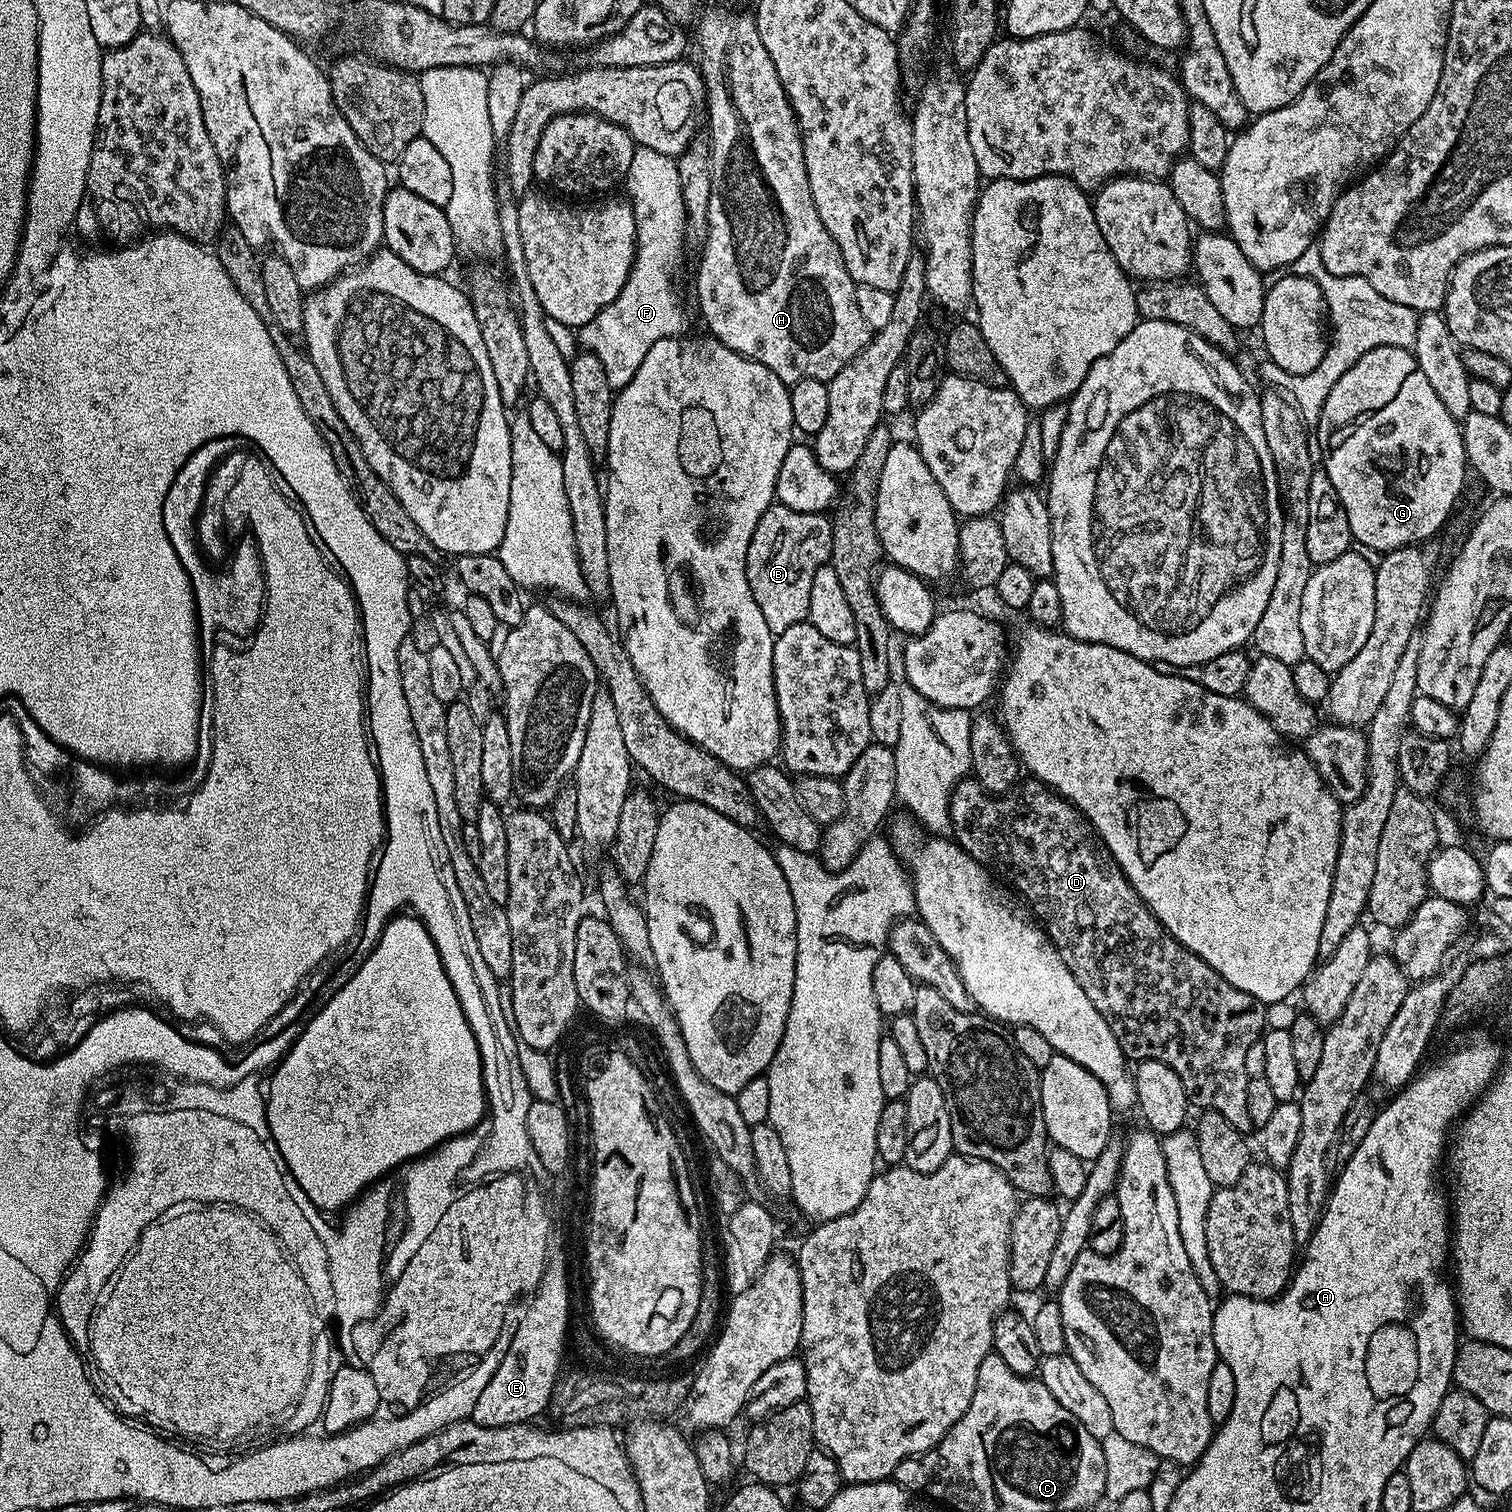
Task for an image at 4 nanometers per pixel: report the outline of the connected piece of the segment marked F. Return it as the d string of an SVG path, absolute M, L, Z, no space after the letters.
M636 148L634 158L630 162L630 170L626 177L628 184L627 199L634 210L636 223L636 257L632 263L630 274L626 278L626 286L590 322L586 322L578 330L578 344L585 352L592 352L598 362L606 369L606 379L614 390L624 387L638 374L638 366L642 366L642 358L654 346L654 342L664 340L667 336L680 336L684 328L684 312L680 309L680 300L676 297L676 288L672 285L672 267L680 256L680 247L684 244L684 232L688 228L688 211L682 198L682 182L677 161L671 156L660 154L649 148Z

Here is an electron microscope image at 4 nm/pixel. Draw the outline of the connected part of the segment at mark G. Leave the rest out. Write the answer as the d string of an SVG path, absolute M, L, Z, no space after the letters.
M1426 374L1414 375L1406 381L1405 389L1400 396L1376 416L1376 420L1368 420L1340 452L1328 452L1328 461L1322 464L1330 482L1334 482L1334 490L1338 490L1338 498L1342 506L1354 506L1354 478L1357 471L1374 474L1373 480L1366 480L1367 488L1363 502L1360 503L1360 524L1352 527L1352 539L1357 545L1365 544L1380 554L1387 554L1408 545L1419 545L1433 539L1435 532L1448 520L1460 491L1464 488L1464 472L1466 473L1466 457L1464 454L1464 433L1461 425L1442 406L1442 398L1434 394L1434 386L1426 379Z

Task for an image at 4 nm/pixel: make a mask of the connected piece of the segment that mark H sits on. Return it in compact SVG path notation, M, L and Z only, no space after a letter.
M740 17L740 23L736 24L736 28L732 28L726 47L726 51L732 56L732 81L726 85L726 91L730 94L730 104L740 104L740 112L744 112L744 120L748 120L748 132L752 132L752 144L756 144L756 156L760 156L760 168L764 168L764 172L732 172L732 168L728 168L728 144L732 144L732 140L710 140L709 160L712 164L710 207L707 210L708 226L704 230L706 240L696 278L698 306L711 335L722 341L728 348L766 366L772 373L777 374L783 384L791 386L800 380L805 380L807 376L827 382L833 380L838 370L842 370L863 350L872 339L874 332L862 318L862 310L858 310L856 305L857 283L850 278L842 254L830 234L828 224L820 217L820 212L816 209L819 208L818 202L810 190L810 178L804 161L804 138L800 134L796 111L792 108L786 90L778 78L778 70L774 62L770 62L770 54L765 53L758 30L752 32L752 26L753 24L748 24L748 20Z

